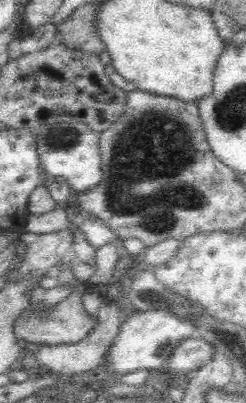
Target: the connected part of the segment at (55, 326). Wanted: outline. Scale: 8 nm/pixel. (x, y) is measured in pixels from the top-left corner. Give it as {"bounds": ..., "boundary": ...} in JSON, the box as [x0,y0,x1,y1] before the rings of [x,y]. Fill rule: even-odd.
{"bounds":[16,288,100,345],"boundary":[[[81,288],[69,294],[62,302],[55,305],[54,308],[31,314],[28,310],[19,320],[16,321],[16,336],[19,341],[38,342],[39,344],[63,345],[76,344],[83,341],[93,330],[100,325],[100,317],[97,313],[91,315],[84,309],[81,295],[85,289]]]}

